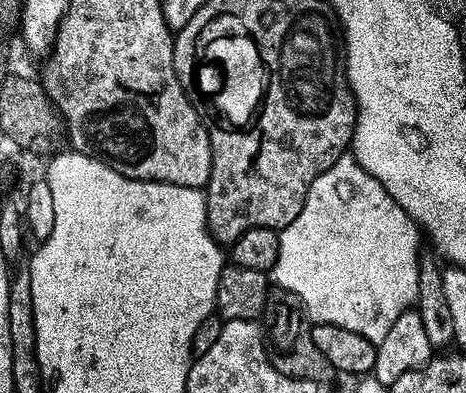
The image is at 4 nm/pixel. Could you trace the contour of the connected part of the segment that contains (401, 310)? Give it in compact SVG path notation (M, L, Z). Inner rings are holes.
M344 157L340 161L336 161L336 165L332 165L332 169L328 169L328 173L324 173L315 181L308 193L308 201L304 205L300 217L296 217L296 221L292 221L292 225L288 225L285 231L281 232L280 253L278 254L276 268L276 275L282 278L281 290L290 292L315 324L336 325L340 329L350 329L352 333L360 333L360 337L372 341L375 345L382 343L388 333L391 332L392 327L396 325L396 321L400 320L401 315L411 310L418 302L418 263L420 256L418 235L420 239L418 224L408 217L408 213L404 213L402 206L386 192L384 185L380 185L380 181L376 181L376 177L369 175L359 165L357 159Z

